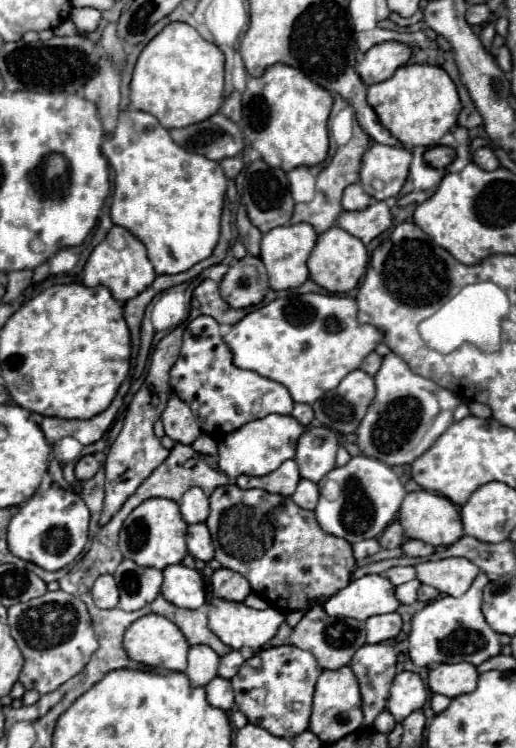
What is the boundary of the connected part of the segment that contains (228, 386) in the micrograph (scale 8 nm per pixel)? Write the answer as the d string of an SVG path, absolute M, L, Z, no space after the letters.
M201 315L187 323L179 359L171 369L169 387L191 407L203 433L215 439L237 431L249 421L263 419L269 413L289 415L293 409L293 399L281 383L233 365L233 353L223 343L221 325L209 315Z

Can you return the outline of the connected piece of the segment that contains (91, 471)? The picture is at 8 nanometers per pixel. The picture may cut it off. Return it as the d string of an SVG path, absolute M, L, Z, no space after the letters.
M85 455L85 457L81 457L79 461L77 461L77 465L75 465L75 477L77 477L77 481L87 481L87 479L91 479L97 471L99 471L99 461L93 457L93 455Z

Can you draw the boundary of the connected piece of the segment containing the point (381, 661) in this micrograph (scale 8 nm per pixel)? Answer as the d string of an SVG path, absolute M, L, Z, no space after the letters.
M387 643L363 645L351 659L351 667L355 667L355 677L361 685L365 727L371 727L375 717L385 709L389 687L397 673L395 665L397 653Z

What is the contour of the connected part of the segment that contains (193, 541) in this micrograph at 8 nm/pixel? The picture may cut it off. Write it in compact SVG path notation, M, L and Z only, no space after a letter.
M205 523L189 525L189 531L187 531L187 549L189 549L189 553L195 559L201 559L205 563L213 559L215 547L213 547L211 533L209 533L209 529L207 529Z

